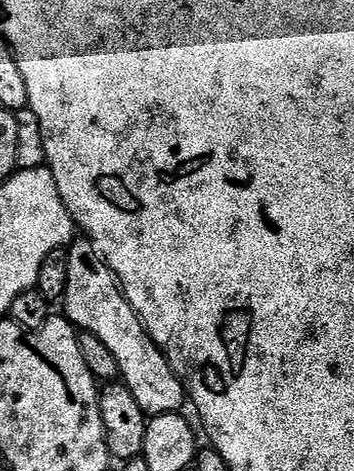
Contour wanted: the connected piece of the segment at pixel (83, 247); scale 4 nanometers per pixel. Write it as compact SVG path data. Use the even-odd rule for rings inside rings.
M87 238L74 239L68 245L67 290L63 301L63 315L74 328L90 332L115 354L119 362L121 380L135 394L135 402L152 418L181 412L187 404L185 385L173 373L173 367L159 350L159 346L141 325L137 312L129 305L129 300L117 282L117 275L105 264L105 259L97 253L96 246Z

